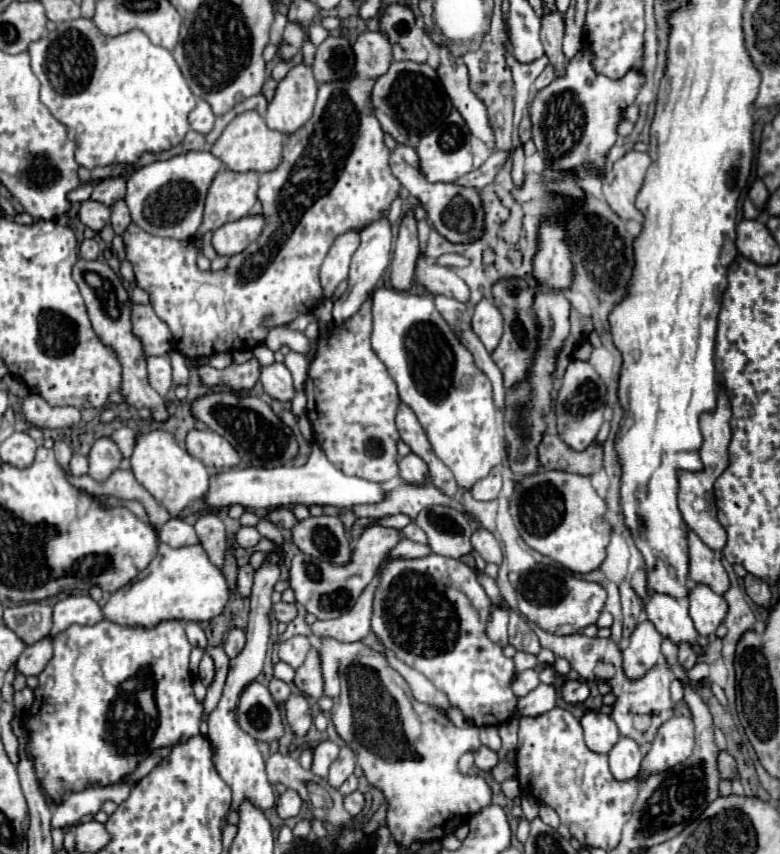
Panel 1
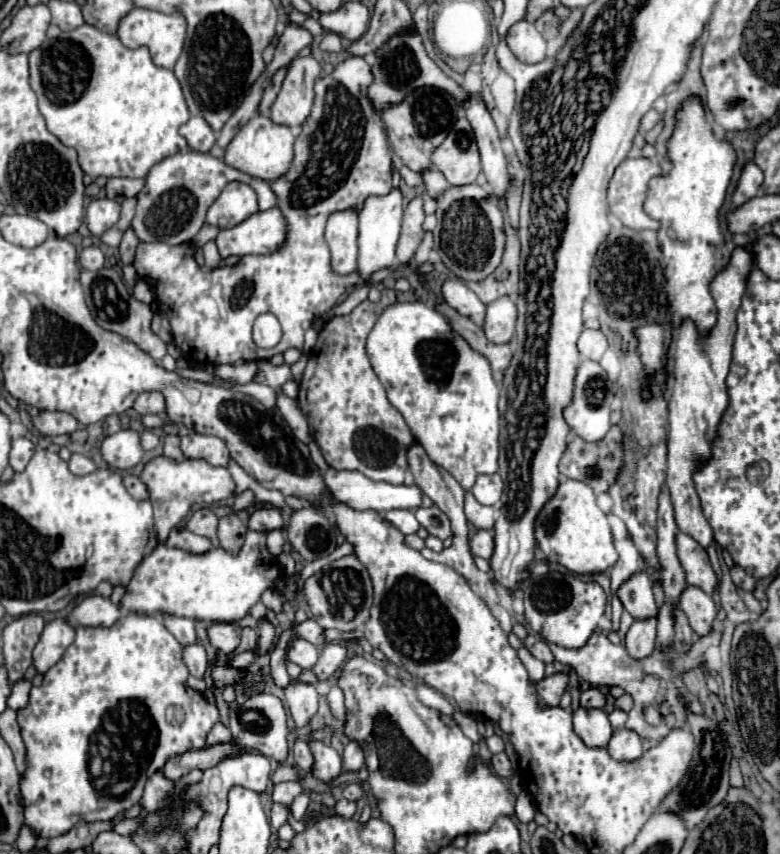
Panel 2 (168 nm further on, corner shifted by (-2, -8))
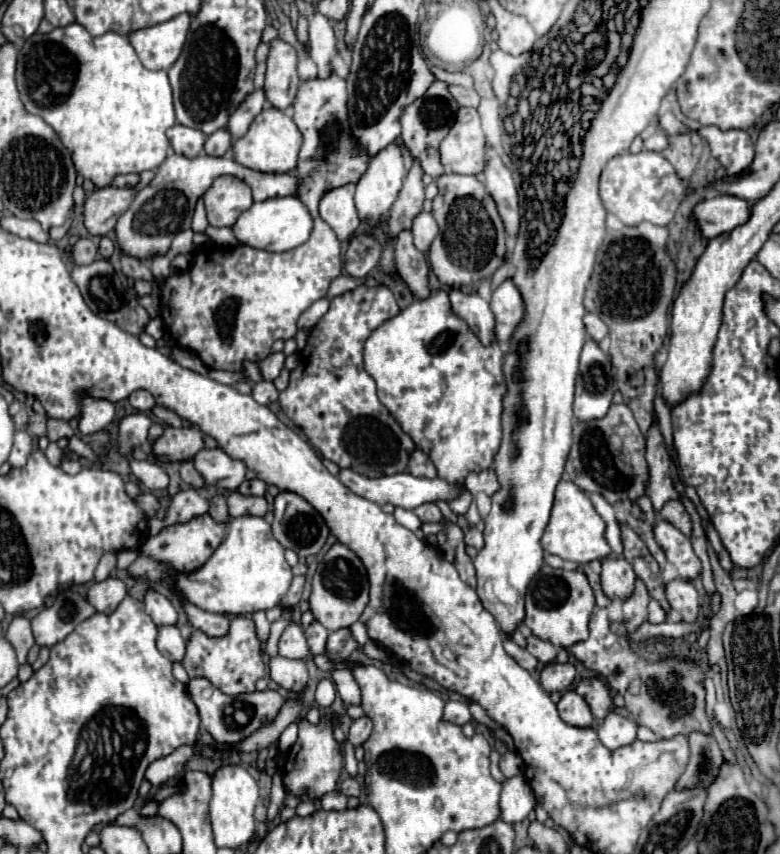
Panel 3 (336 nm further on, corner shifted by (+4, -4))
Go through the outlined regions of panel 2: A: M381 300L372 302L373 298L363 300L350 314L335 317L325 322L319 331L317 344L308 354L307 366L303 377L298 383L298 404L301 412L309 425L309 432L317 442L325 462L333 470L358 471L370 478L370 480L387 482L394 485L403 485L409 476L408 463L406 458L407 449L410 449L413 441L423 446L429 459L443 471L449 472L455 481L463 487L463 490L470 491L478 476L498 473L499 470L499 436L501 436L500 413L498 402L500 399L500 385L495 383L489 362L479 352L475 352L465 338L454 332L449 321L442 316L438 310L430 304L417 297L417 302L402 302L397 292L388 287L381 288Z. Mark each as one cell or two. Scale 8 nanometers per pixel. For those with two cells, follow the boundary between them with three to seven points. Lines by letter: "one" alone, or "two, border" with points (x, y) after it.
A: two, border (399, 299), (380, 313), (368, 333), (365, 350), (388, 401), (401, 414), (414, 440)

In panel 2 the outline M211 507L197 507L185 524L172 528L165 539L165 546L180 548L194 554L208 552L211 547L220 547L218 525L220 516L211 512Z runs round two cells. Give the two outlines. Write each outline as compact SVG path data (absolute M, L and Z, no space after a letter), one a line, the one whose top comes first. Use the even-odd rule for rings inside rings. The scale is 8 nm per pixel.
M197 507L188 517L188 521L185 522L187 530L191 531L197 536L203 536L205 538L210 538L212 542L212 547L220 547L220 542L218 538L218 525L220 516L213 514L211 512L213 508L211 507Z
M185 524L172 528L171 533L165 539L165 546L180 548L194 554L203 554L211 550L212 542L210 538L197 536L187 530Z

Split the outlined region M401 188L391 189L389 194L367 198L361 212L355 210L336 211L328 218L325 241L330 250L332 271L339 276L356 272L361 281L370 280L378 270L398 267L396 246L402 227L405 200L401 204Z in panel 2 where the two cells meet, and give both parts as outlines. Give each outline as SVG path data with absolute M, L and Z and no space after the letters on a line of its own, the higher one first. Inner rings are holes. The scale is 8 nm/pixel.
M401 188L391 189L389 194L383 196L371 196L358 212L358 254L356 273L361 281L370 280L372 274L378 270L393 269L398 267L396 246L402 227L405 200L401 204Z
M336 211L328 218L325 241L330 250L332 271L339 276L356 272L358 254L358 212Z

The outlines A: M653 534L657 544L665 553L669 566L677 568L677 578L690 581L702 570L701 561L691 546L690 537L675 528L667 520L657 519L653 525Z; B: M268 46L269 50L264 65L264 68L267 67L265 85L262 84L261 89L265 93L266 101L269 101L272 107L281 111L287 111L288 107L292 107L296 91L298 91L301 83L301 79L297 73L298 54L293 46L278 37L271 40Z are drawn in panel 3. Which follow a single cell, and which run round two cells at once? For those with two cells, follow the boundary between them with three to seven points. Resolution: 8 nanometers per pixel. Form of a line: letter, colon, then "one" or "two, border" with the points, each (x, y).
A: one
B: one

